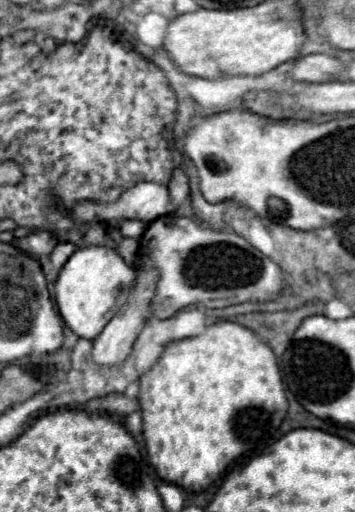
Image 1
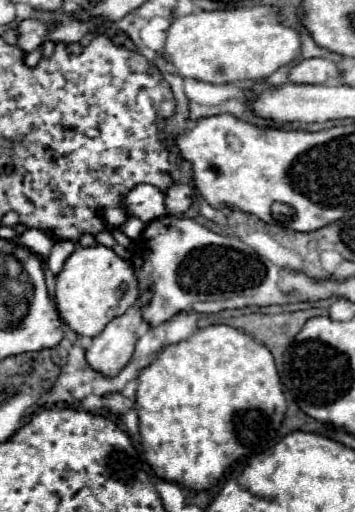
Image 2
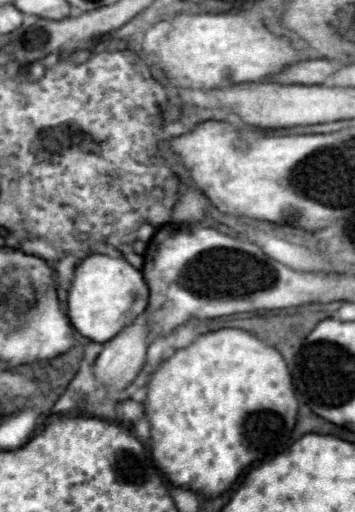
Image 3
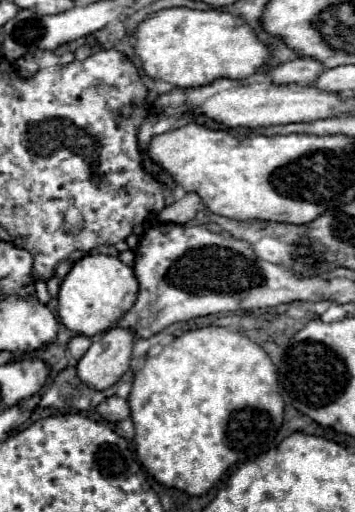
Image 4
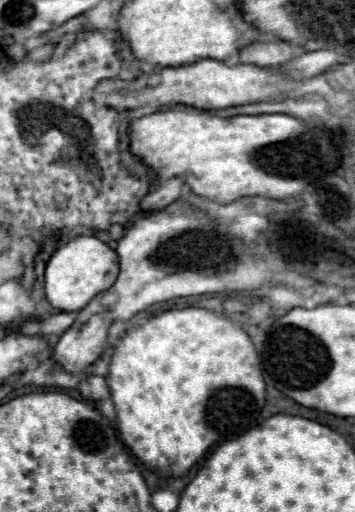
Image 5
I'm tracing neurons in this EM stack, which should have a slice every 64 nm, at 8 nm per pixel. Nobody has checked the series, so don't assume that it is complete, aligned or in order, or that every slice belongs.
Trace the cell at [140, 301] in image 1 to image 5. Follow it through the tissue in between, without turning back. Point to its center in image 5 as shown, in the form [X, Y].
[75, 351]

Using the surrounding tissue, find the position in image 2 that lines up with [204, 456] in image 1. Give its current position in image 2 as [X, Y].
[206, 455]

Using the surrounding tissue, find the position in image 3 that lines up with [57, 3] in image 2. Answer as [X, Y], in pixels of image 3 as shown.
[62, 9]

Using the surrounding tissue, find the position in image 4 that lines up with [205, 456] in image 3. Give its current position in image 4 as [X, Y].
[191, 453]

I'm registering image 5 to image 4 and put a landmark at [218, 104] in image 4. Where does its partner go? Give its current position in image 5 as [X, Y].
[206, 84]

